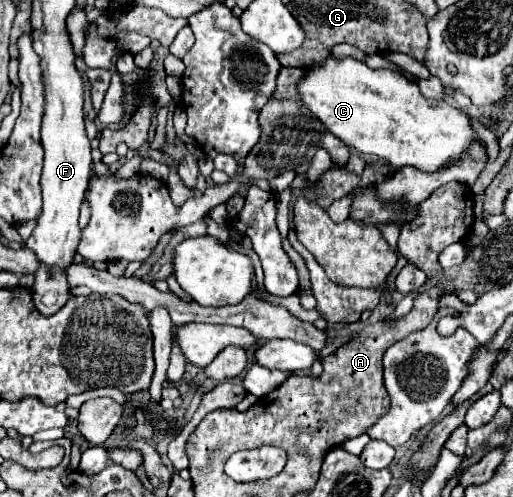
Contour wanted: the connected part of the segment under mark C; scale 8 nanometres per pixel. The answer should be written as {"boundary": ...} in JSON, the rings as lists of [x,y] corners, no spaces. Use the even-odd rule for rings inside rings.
{"boundary":[[[328,58],[324,66],[310,68],[298,82],[306,108],[350,148],[386,160],[394,168],[414,166],[422,172],[438,172],[462,160],[472,142],[486,148],[474,132],[472,118],[450,100],[430,100],[406,76],[392,70],[372,70],[354,58]]]}

